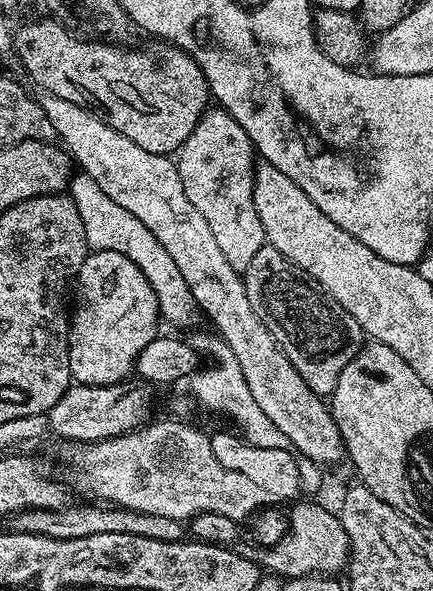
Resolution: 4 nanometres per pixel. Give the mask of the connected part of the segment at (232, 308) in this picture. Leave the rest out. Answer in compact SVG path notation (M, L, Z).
M45 93L39 94L36 100L52 121L57 142L68 152L77 170L92 177L116 205L128 209L128 213L143 223L167 250L183 274L197 310L210 318L215 327L211 328L218 338L232 349L256 405L260 405L272 425L284 433L287 444L294 445L303 458L319 465L342 459L344 448L340 429L327 400L304 385L304 377L296 373L292 361L288 361L272 333L268 333L264 321L256 317L256 309L252 309L252 301L248 301L243 276L229 265L205 218L185 196L177 164L167 155L140 149L136 141L124 137L124 133L116 133L116 129L100 116L80 105L72 105L72 101Z

